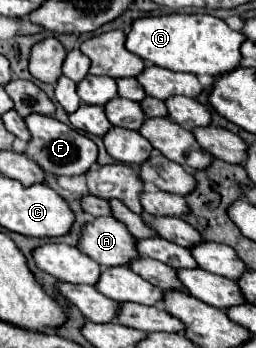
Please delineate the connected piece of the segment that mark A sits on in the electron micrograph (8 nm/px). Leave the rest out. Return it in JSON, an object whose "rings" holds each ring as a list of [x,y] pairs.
{"rings":[[[97,218],[87,224],[83,228],[79,248],[105,268],[129,266],[141,256],[137,252],[137,240],[115,218]]]}

